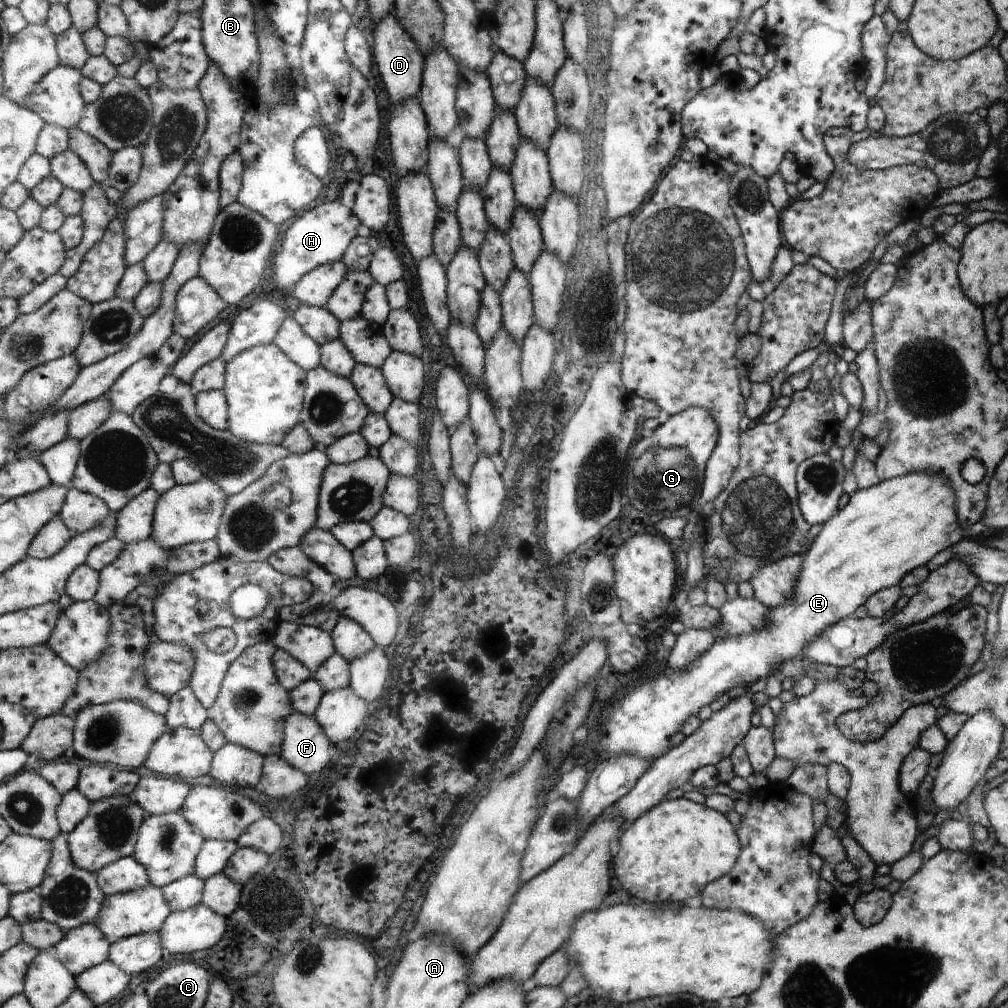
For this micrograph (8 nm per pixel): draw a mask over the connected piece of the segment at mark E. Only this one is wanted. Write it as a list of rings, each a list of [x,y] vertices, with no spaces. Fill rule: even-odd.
[[[915,472],[879,482],[876,486],[871,486],[867,489],[857,489],[850,497],[846,506],[835,513],[834,516],[831,516],[826,524],[823,524],[822,530],[820,530],[819,534],[815,537],[811,546],[804,551],[802,555],[802,572],[800,572],[798,582],[796,582],[796,588],[794,588],[794,598],[792,598],[786,606],[782,606],[782,608],[768,609],[768,624],[766,624],[766,628],[756,630],[756,632],[752,632],[752,634],[742,634],[742,636],[730,635],[730,638],[726,638],[726,640],[716,640],[715,643],[710,646],[708,652],[700,654],[700,656],[694,660],[694,664],[690,664],[690,668],[678,670],[678,672],[676,672],[676,670],[666,670],[666,672],[660,674],[658,678],[654,678],[654,680],[650,680],[650,682],[638,686],[638,688],[632,690],[630,694],[626,694],[626,696],[610,710],[608,722],[606,722],[604,728],[602,728],[602,734],[600,734],[600,740],[598,740],[598,750],[600,750],[600,754],[604,754],[605,758],[609,757],[609,754],[611,756],[618,756],[618,754],[634,754],[634,756],[644,756],[644,758],[648,758],[648,760],[650,760],[650,758],[658,758],[658,754],[660,754],[662,750],[670,748],[670,738],[682,728],[682,724],[684,724],[690,716],[698,714],[702,706],[712,704],[720,694],[729,692],[732,688],[749,688],[750,685],[758,682],[760,678],[770,677],[770,674],[772,674],[784,660],[790,660],[790,658],[804,658],[804,646],[806,646],[810,640],[814,640],[820,632],[826,631],[826,628],[829,628],[832,624],[837,624],[840,620],[852,617],[852,614],[856,612],[856,608],[860,608],[864,602],[868,602],[878,591],[893,587],[894,585],[899,585],[906,573],[912,572],[912,570],[918,568],[918,566],[926,566],[926,562],[928,562],[930,558],[934,558],[940,550],[950,548],[952,544],[960,542],[960,540],[962,540],[962,532],[960,532],[960,526],[958,526],[959,522],[960,518],[957,516],[957,494],[949,484],[949,481],[941,475]]]

